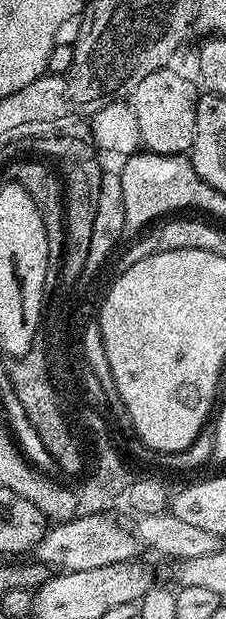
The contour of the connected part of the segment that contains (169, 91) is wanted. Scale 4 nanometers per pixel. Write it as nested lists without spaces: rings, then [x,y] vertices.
[[[171,69],[149,72],[149,76],[145,76],[137,88],[133,88],[129,105],[133,116],[137,116],[139,141],[150,153],[186,155],[197,128],[197,104],[201,90],[194,81],[191,83],[185,75]]]

